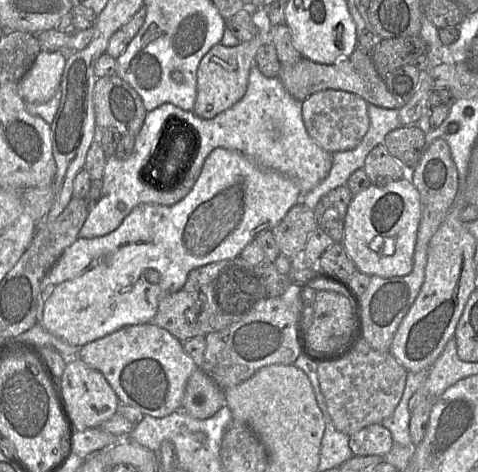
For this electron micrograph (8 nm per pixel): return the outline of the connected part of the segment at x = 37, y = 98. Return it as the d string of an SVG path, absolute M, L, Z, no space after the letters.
M42 50L28 73L18 82L19 95L26 103L49 101L59 90L67 55Z

